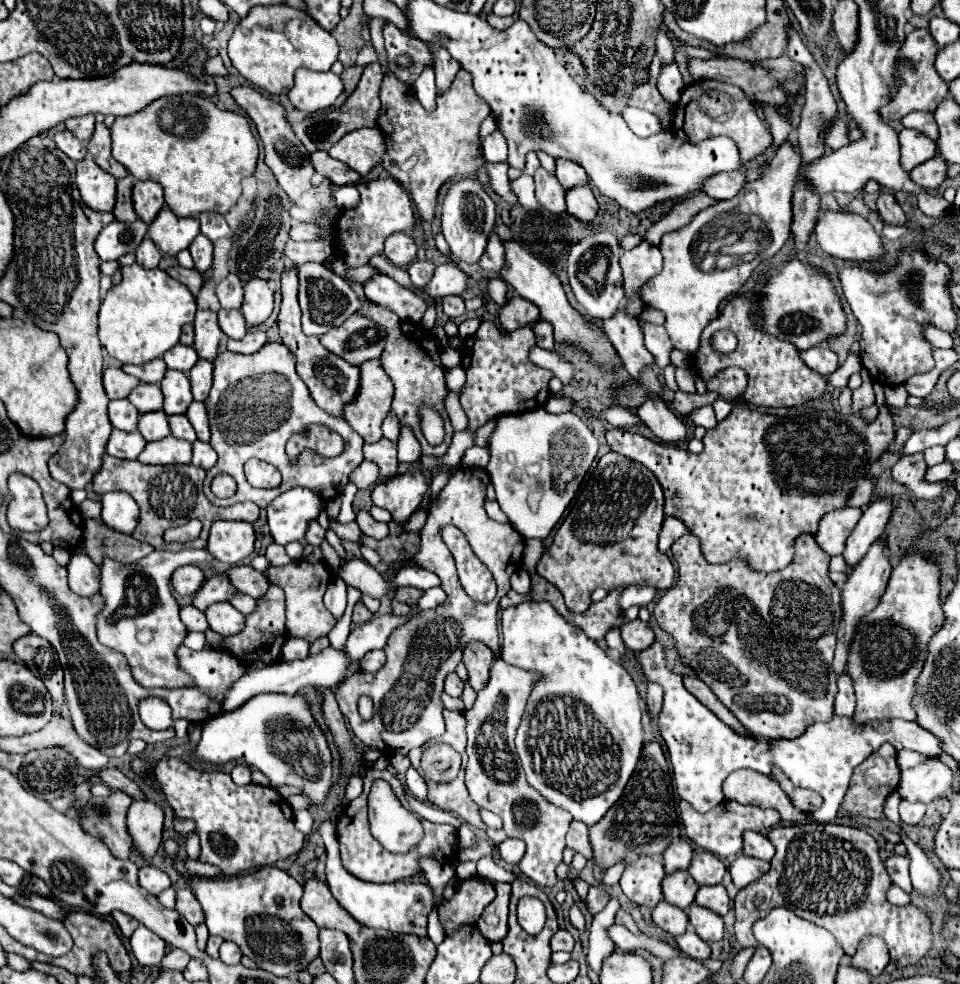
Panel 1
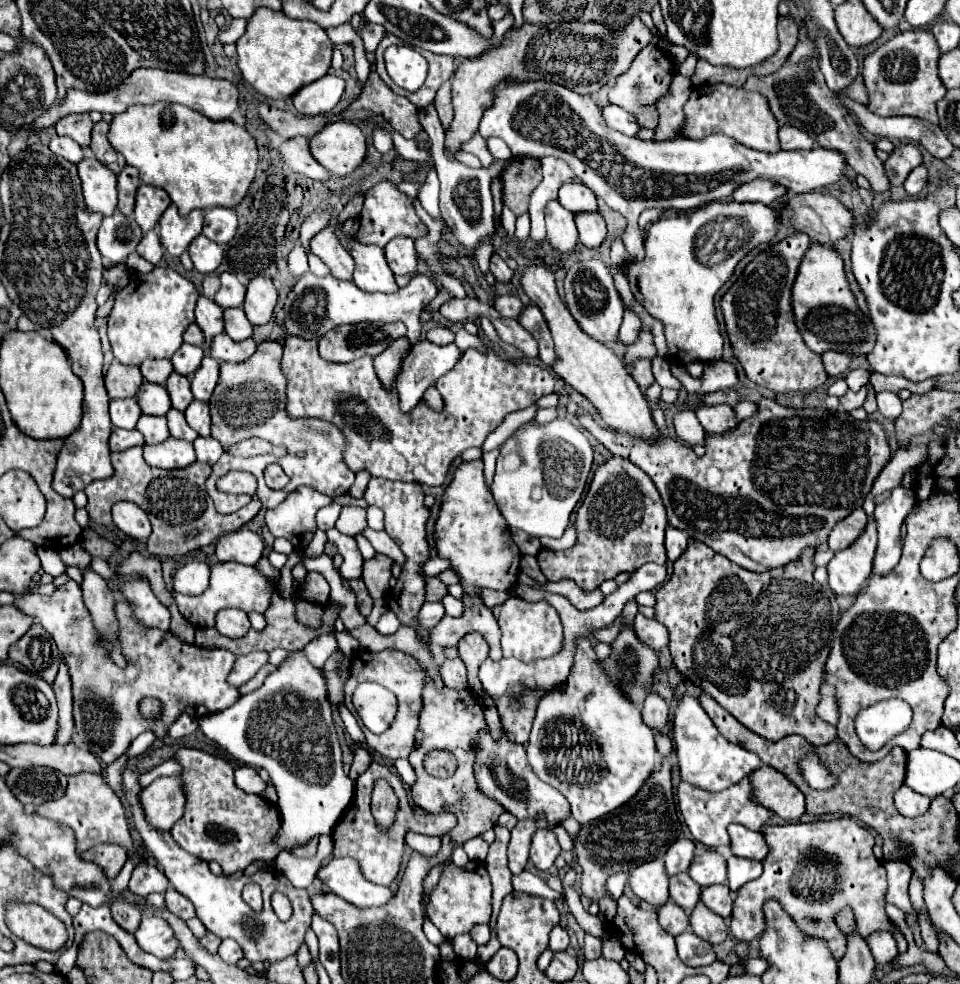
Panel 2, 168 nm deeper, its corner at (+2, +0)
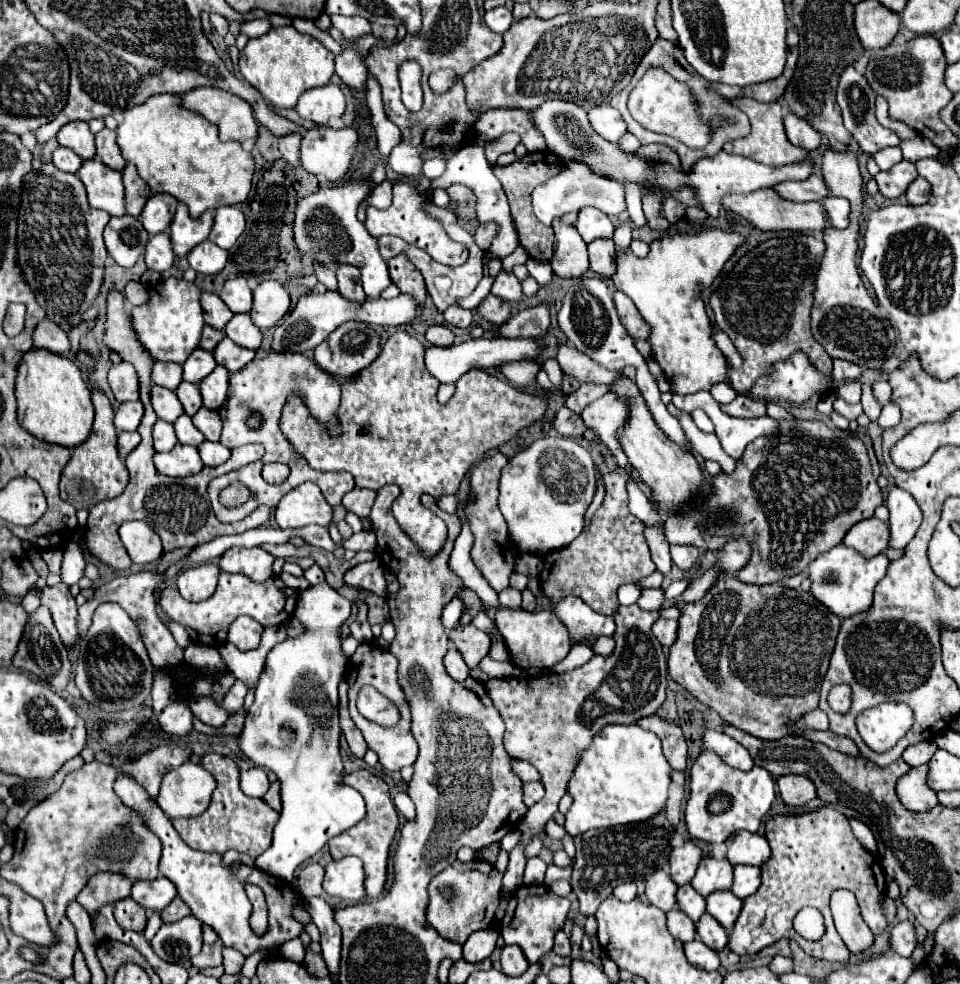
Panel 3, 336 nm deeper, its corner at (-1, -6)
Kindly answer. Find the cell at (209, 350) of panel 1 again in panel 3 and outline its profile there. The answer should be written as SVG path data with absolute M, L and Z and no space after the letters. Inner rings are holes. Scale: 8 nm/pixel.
M209 292L201 294L201 308L203 308L205 324L215 326L215 330L223 330L225 324L233 316L233 312L227 306L223 306L223 300L215 294L209 294Z

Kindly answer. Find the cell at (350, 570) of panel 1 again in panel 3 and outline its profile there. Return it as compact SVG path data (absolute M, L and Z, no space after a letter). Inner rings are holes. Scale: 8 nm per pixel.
M509 586L498 594L499 604L506 608L519 608L522 603L522 594L519 590Z

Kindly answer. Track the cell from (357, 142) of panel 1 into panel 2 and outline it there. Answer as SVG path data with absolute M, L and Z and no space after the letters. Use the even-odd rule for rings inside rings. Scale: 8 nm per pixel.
M344 120L326 124L308 142L314 160L332 176L350 174L366 156L366 138L360 126Z

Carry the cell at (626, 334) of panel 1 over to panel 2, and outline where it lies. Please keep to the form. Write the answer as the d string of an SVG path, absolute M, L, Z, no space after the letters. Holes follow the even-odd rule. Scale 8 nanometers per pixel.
M638 360L638 362L634 362L634 366L630 366L630 374L632 374L632 378L640 384L642 390L646 390L646 388L654 382L652 366L650 366L648 360Z

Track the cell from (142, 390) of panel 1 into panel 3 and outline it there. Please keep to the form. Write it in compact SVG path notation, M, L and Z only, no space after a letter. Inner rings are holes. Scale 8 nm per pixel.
M151 386L151 404L157 418L165 422L175 422L183 414L183 406L177 396L163 386Z

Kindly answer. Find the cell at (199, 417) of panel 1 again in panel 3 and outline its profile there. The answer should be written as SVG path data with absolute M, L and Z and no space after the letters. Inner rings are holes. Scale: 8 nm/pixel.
M201 408L195 416L193 416L193 424L195 428L211 442L217 442L219 436L221 436L221 418L219 418L219 412L215 410L207 410L207 408Z

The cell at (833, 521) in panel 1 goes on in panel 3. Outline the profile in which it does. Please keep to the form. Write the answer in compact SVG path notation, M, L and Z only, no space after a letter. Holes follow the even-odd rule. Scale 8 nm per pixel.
M867 518L859 524L855 524L843 538L843 544L849 548L855 548L859 554L871 558L873 554L879 554L887 548L889 540L889 526L887 522L881 522L877 518Z

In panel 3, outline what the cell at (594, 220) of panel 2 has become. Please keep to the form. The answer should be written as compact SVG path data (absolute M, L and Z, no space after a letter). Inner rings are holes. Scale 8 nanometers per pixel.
M597 238L597 242L589 242L589 262L591 270L599 276L611 278L615 274L615 246L611 238Z

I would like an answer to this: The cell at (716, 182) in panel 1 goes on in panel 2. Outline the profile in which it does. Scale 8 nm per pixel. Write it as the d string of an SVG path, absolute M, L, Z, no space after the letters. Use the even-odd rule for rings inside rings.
M752 180L748 184L742 184L734 194L732 200L736 202L762 202L762 204L774 204L782 196L786 196L788 190L776 182L770 180Z

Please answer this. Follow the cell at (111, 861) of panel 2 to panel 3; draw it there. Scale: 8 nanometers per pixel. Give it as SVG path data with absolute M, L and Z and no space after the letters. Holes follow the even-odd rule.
M99 872L89 878L87 886L79 892L77 902L89 912L95 914L103 904L123 900L131 894L131 880L115 872Z

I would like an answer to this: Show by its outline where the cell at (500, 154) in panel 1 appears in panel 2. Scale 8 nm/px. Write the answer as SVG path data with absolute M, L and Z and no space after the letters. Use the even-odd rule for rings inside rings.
M500 138L488 140L488 150L492 152L492 156L494 156L496 160L510 160L510 158L512 158L510 148L508 148Z

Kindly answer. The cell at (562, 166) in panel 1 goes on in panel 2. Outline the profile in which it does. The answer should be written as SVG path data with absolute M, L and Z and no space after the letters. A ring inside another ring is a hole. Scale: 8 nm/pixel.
M564 184L564 188L560 188L558 200L572 214L598 210L598 202L596 202L594 192L590 188L586 188L584 184Z

